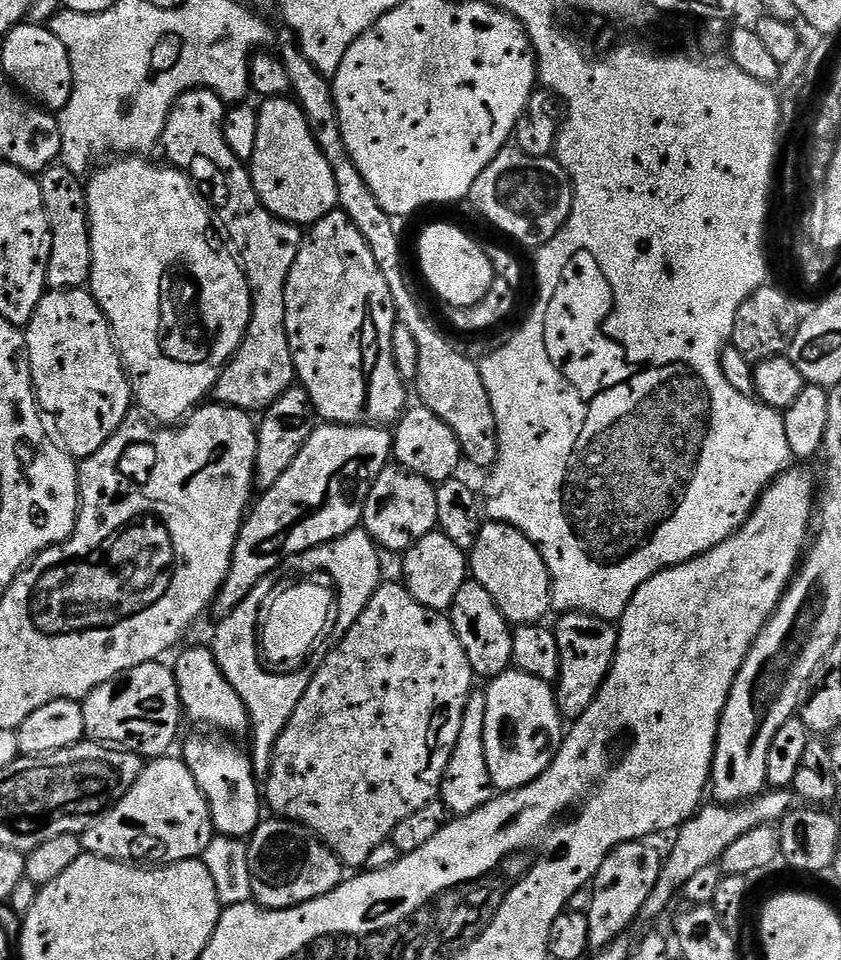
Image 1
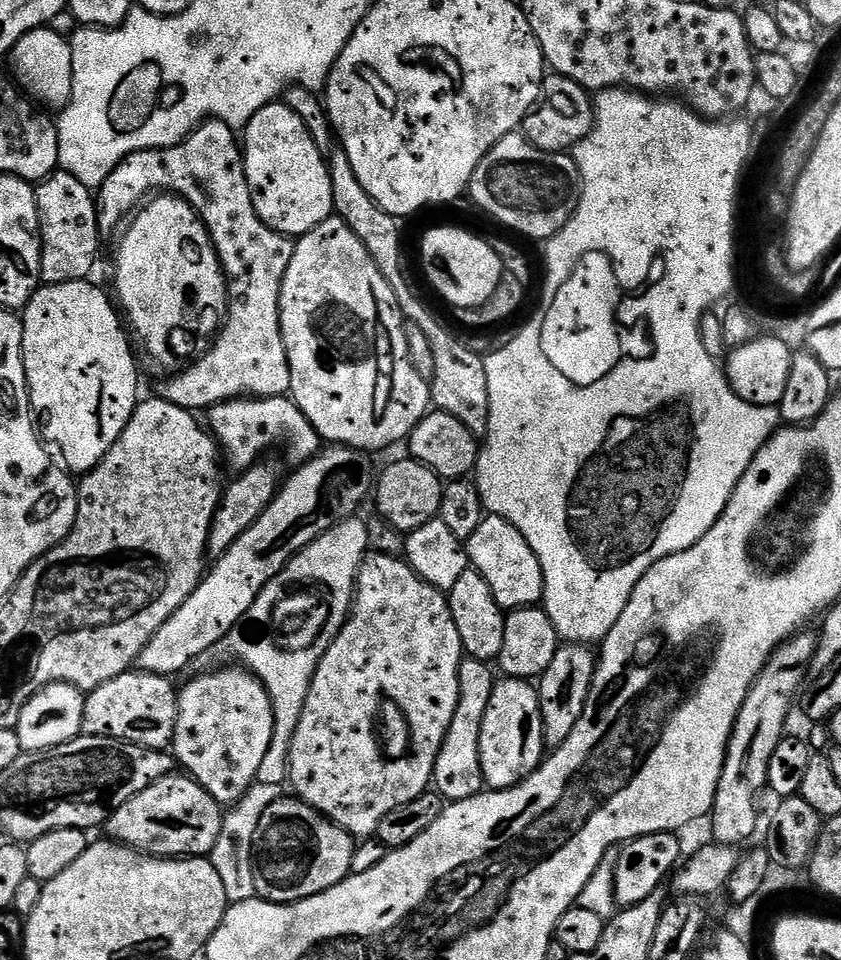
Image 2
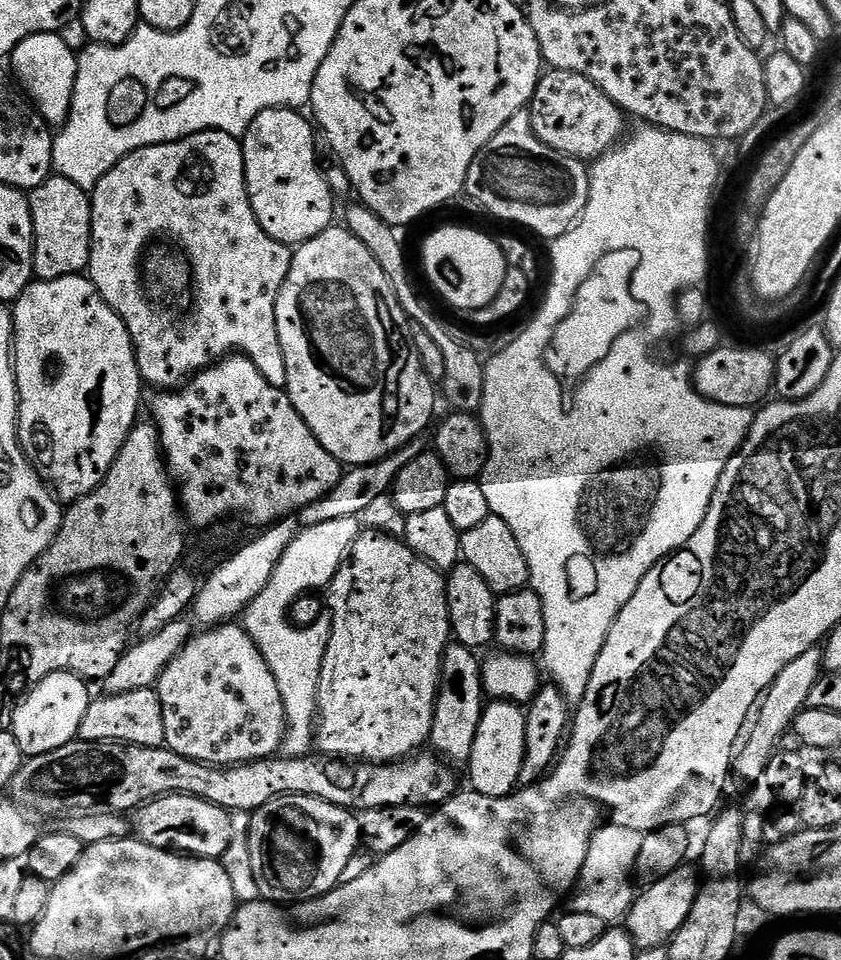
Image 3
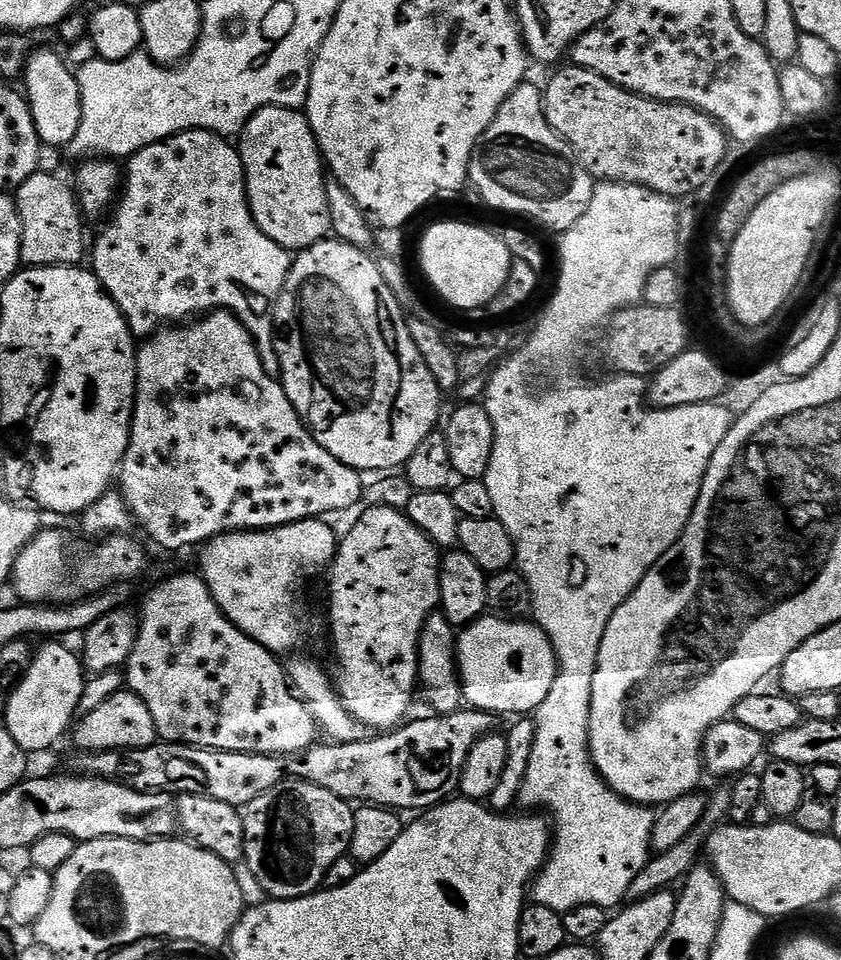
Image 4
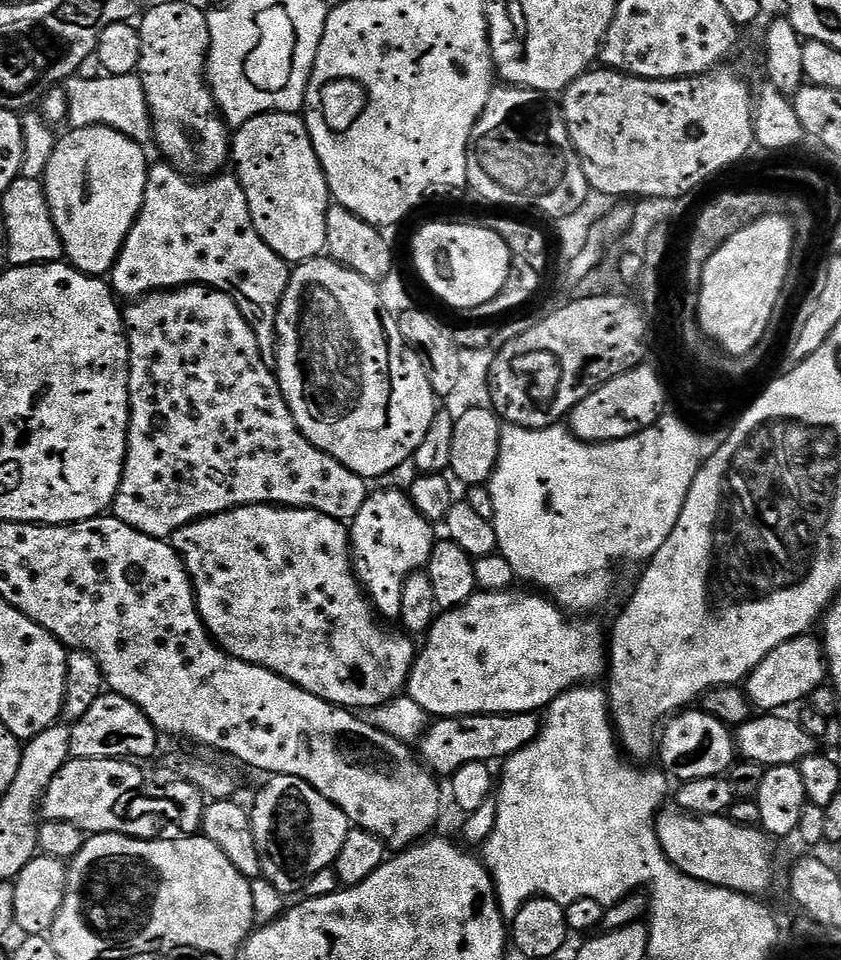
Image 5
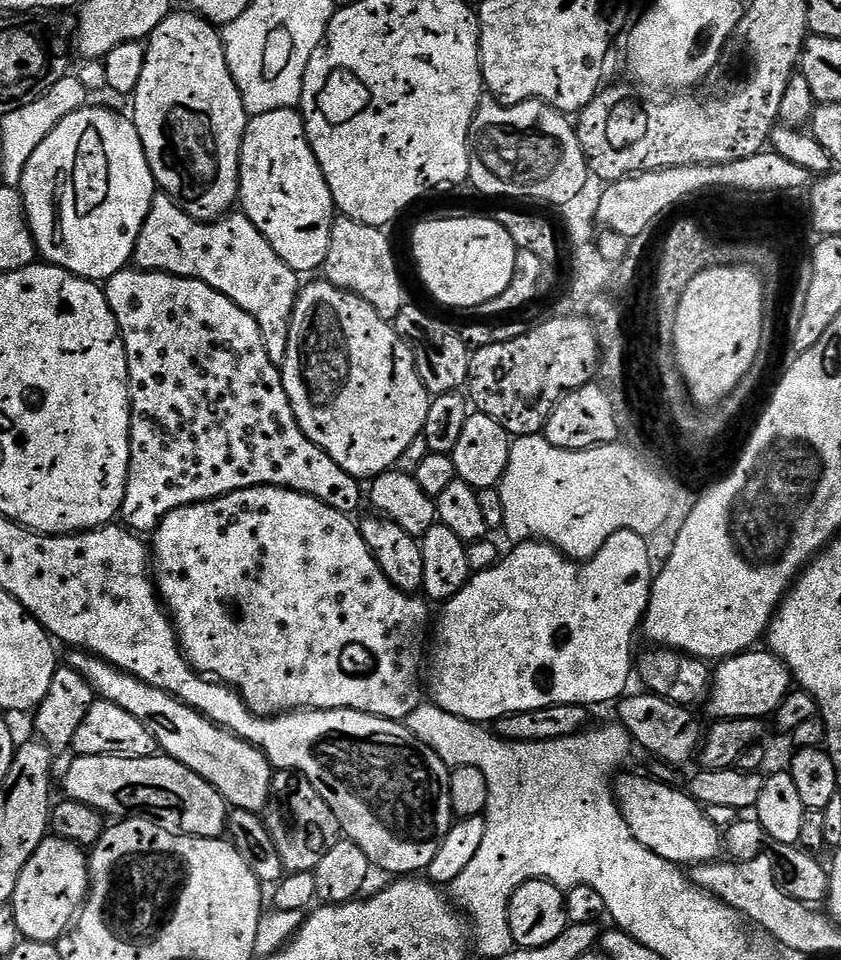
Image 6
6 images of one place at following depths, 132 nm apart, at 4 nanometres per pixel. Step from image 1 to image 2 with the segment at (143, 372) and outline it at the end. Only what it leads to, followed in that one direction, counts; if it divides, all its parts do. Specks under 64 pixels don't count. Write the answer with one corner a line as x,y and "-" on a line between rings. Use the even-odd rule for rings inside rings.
160,194
155,198
149,199
147,203
131,217
130,223
123,229
123,232
124,237
121,238
120,245
116,248
117,297
115,296
115,299
118,301
119,307
122,309
123,315
126,317
130,328
130,323
132,323
133,329
131,328
131,331
134,333
134,336
134,331
136,331
137,338
144,343
144,348
148,351
149,358
152,359
154,363
161,364
164,368
172,368
168,370
183,369
186,362
191,362
203,356
204,353
211,348
212,341
215,340
217,332
220,331
222,321
225,319
228,311
228,282
224,279
223,270
220,269
220,259
216,256
212,239
208,233
208,227
201,222
200,215
198,215
185,200
180,199
180,197
175,194

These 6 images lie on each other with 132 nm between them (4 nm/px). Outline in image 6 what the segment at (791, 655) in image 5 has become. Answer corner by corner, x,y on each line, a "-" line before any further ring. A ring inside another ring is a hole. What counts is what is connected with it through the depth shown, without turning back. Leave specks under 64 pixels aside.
749,650
742,652
738,656
729,656
715,669
712,677
712,690
706,708
713,712
713,717
721,720
733,720
742,718
743,720
760,720
764,716
771,717
780,709
780,704
788,697
789,692
794,688
794,677
787,665
770,650
756,652
760,650

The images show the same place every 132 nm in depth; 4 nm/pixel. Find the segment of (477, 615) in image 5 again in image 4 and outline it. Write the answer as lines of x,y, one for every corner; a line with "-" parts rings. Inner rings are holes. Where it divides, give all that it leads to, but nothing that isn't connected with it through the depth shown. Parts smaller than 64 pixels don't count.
485,614
479,620
467,625
457,635
456,638
456,666
460,670
460,685
464,691
464,699
477,712
490,712
499,714
499,712
520,712
516,714
532,714
536,709
542,706
542,702
546,702
546,694
550,694
550,690
554,686
554,678
556,677
556,655
552,649
552,644
548,640
548,636
540,629
540,625
535,622
523,620
503,620
491,614

